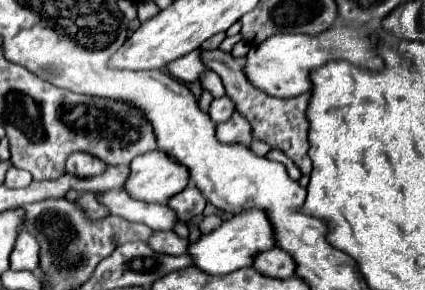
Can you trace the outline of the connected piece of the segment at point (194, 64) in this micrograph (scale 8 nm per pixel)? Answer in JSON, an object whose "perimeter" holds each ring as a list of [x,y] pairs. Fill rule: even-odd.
{"perimeter":[[[196,50],[196,52],[190,52],[188,56],[182,56],[180,60],[174,60],[172,64],[168,64],[168,66],[164,68],[164,72],[168,72],[170,76],[174,76],[176,80],[186,82],[186,84],[188,84],[188,82],[194,82],[194,80],[198,80],[200,76],[204,76],[204,72],[208,70],[200,54],[202,54],[202,52]]]}

